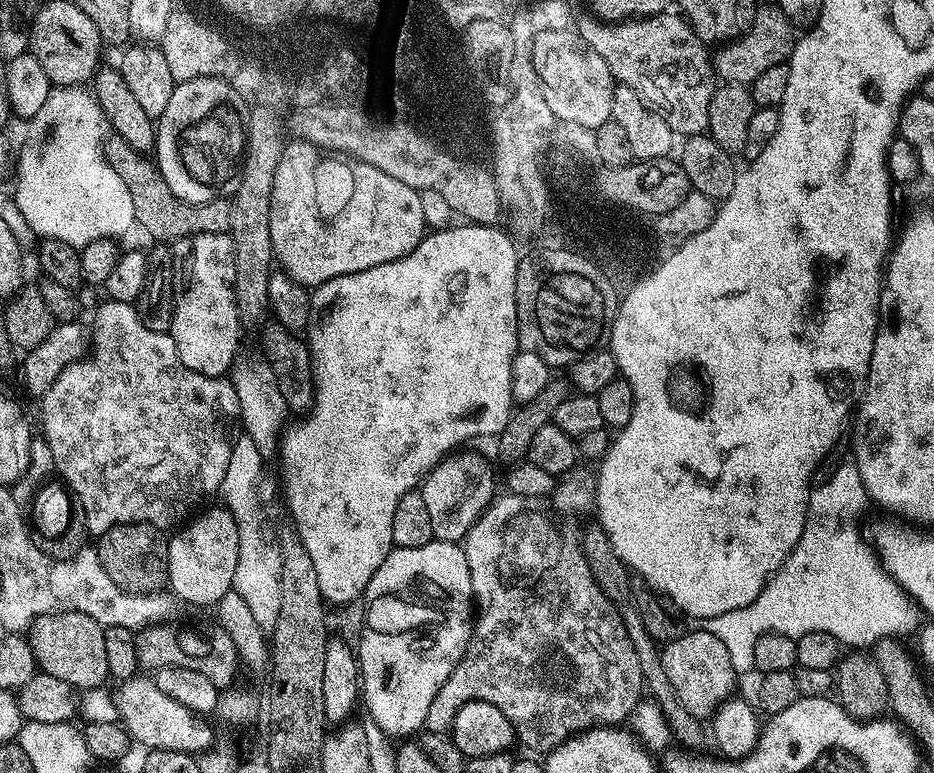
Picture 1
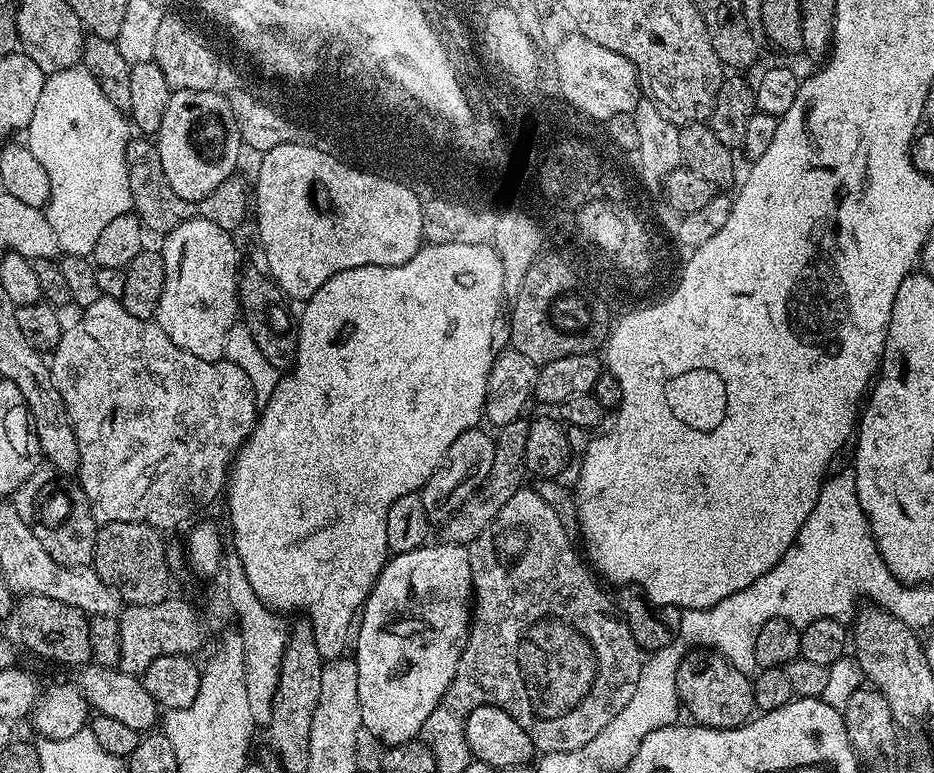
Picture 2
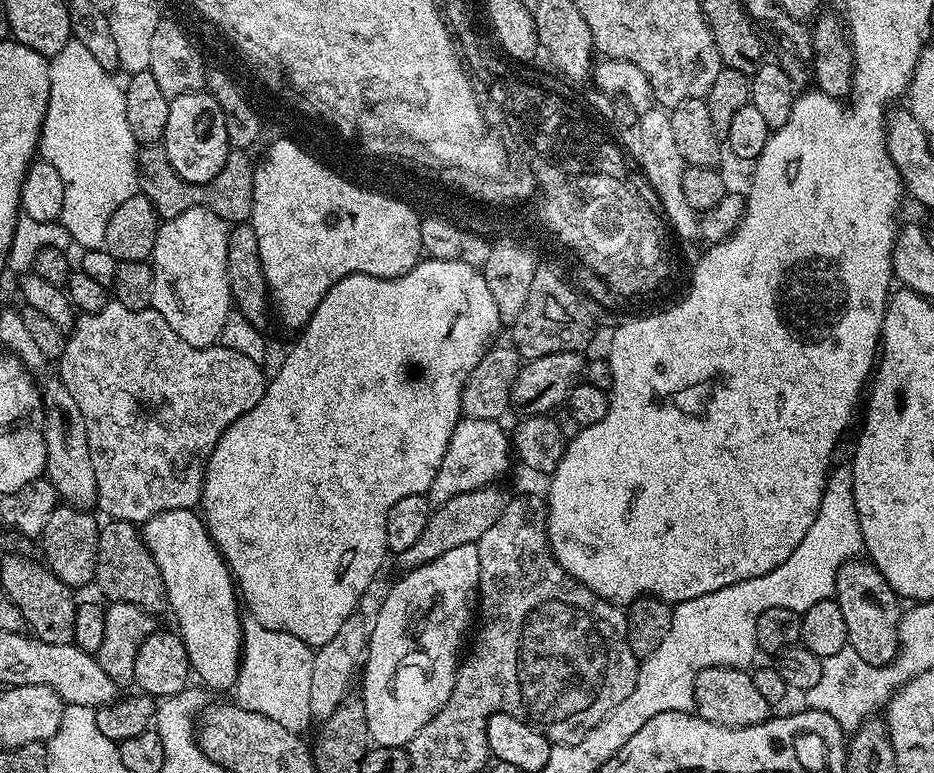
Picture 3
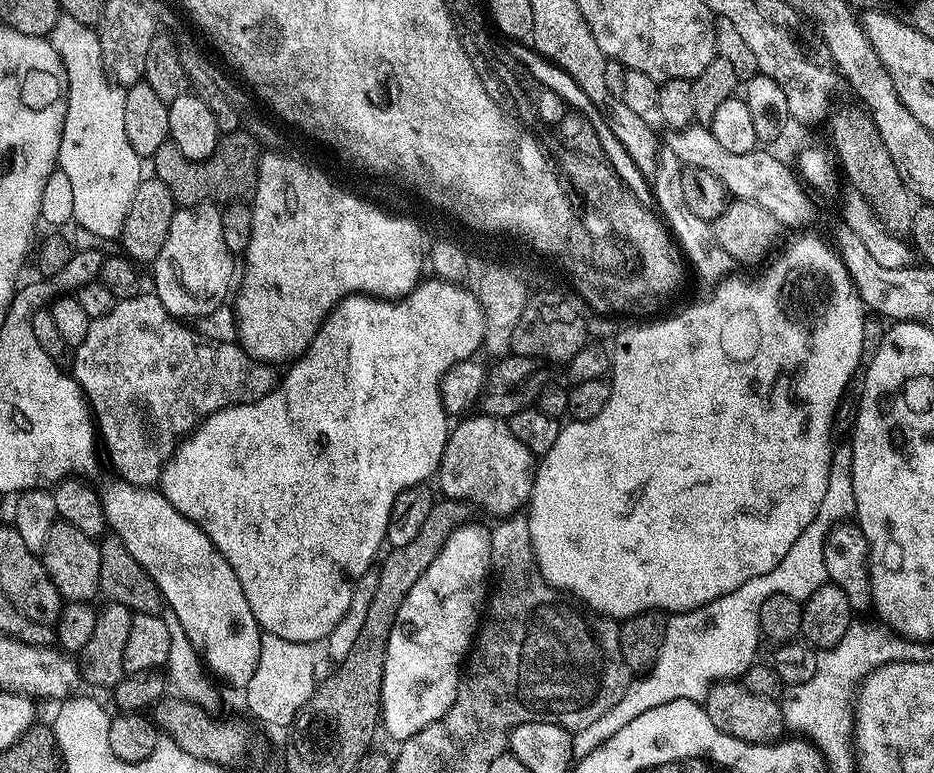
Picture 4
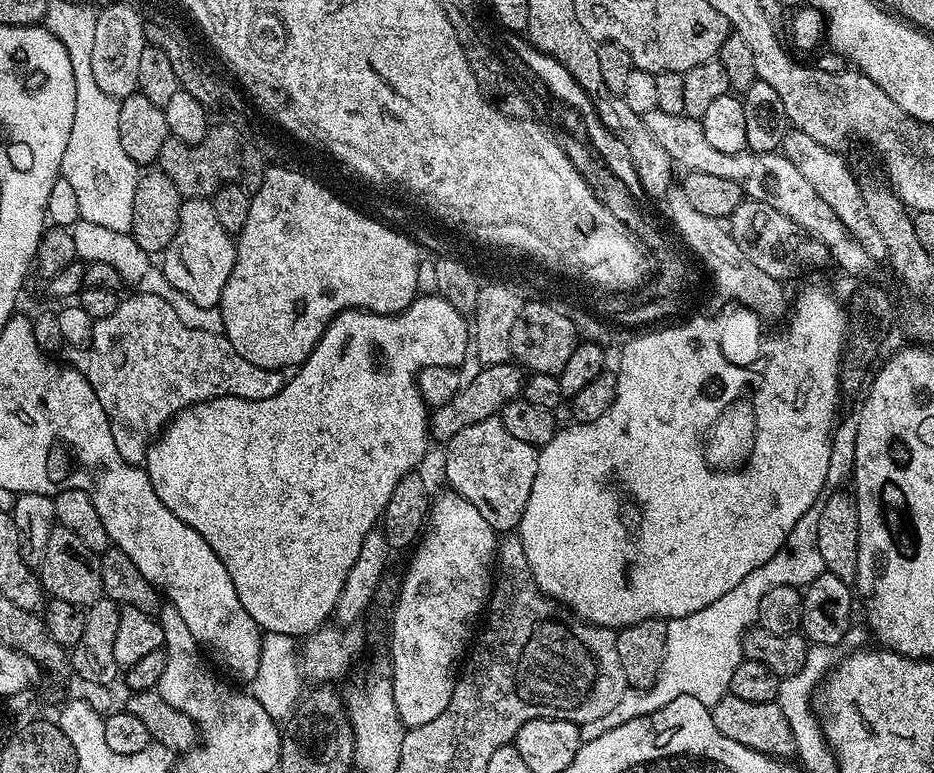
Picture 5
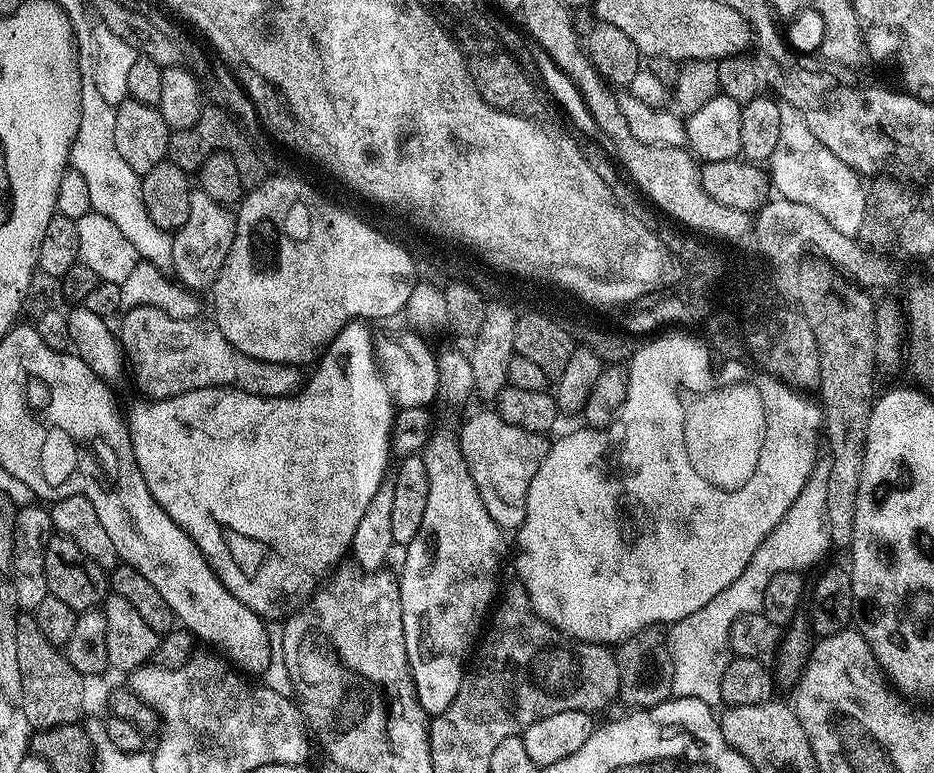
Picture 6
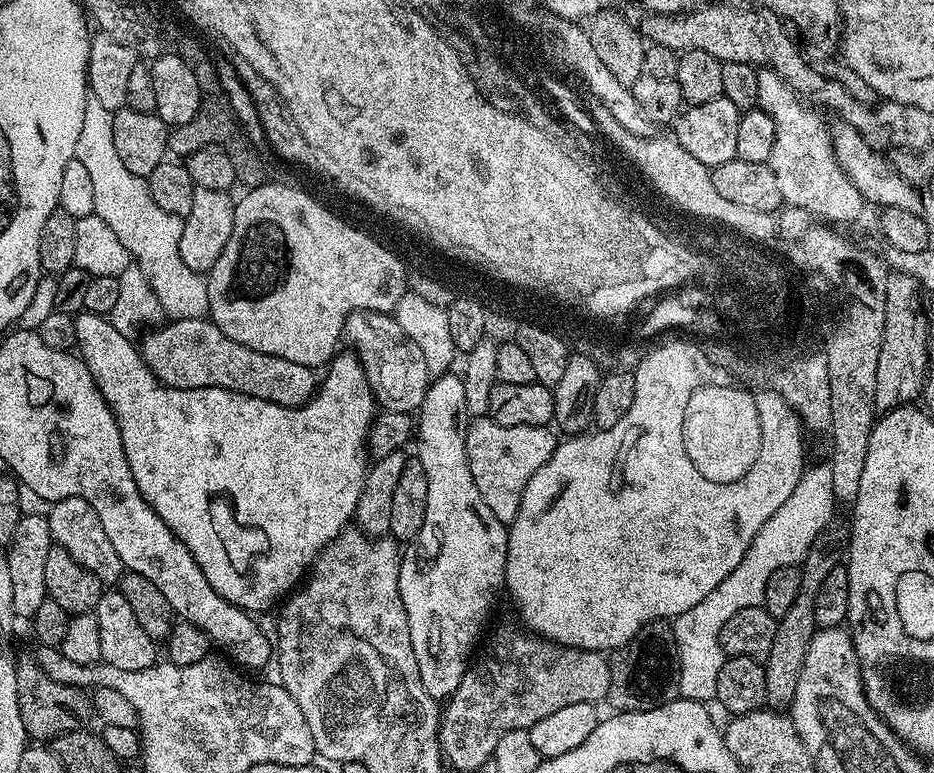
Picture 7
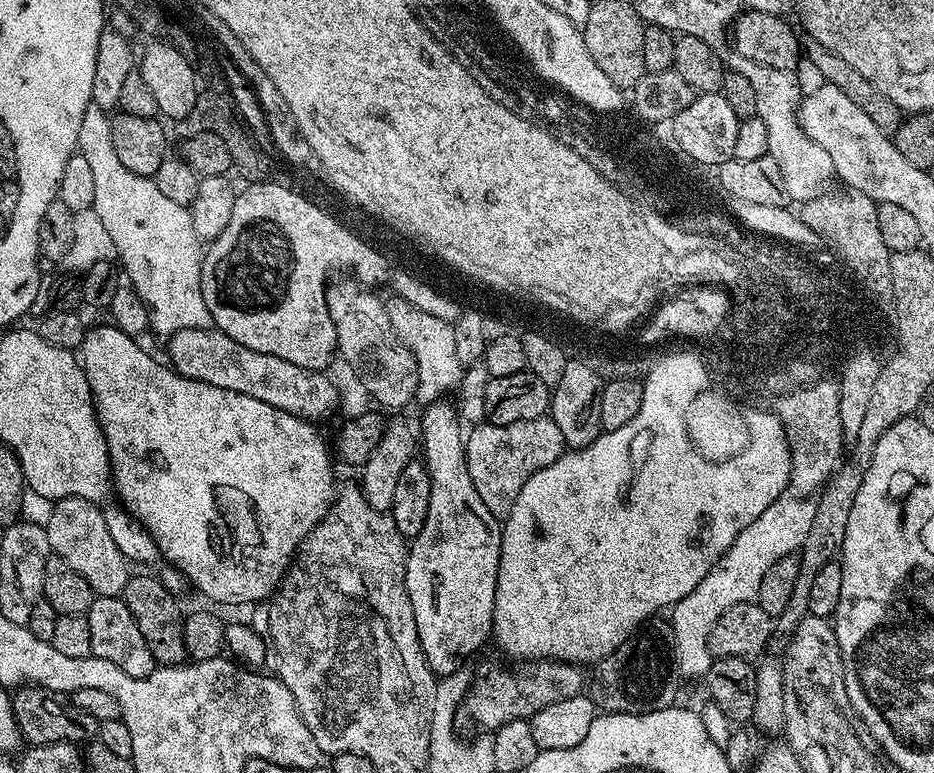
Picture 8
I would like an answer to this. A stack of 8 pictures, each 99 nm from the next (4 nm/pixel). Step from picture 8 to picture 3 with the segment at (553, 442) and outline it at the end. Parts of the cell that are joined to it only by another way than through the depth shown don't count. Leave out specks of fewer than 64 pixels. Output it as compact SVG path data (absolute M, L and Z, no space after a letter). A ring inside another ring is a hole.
M464 416L457 422L454 426L454 434L450 434L450 442L446 446L442 466L438 466L438 474L434 474L434 482L426 493L433 505L499 481L499 476L508 468L508 456L510 460L510 436L500 427L501 425L495 420L469 416Z

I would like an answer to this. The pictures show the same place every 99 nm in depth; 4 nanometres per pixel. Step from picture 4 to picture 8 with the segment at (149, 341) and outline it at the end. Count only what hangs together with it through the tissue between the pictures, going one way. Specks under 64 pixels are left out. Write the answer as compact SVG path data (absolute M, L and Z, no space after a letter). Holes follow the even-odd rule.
M215 327L178 330L167 344L167 359L178 375L201 380L210 386L222 386L222 390L250 394L250 398L258 398L258 402L266 402L266 406L274 406L304 420L320 422L323 416L335 410L340 400L335 382L324 376L328 374L323 371L294 366L294 362L286 362L286 358L250 350Z

